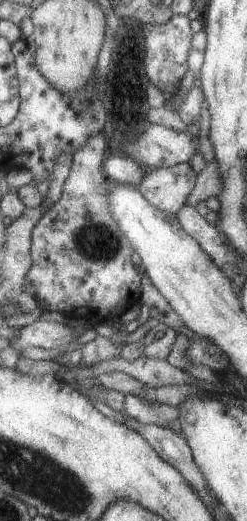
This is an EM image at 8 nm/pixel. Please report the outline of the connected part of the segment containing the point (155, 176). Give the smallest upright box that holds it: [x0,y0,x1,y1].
[136,164,196,214]

